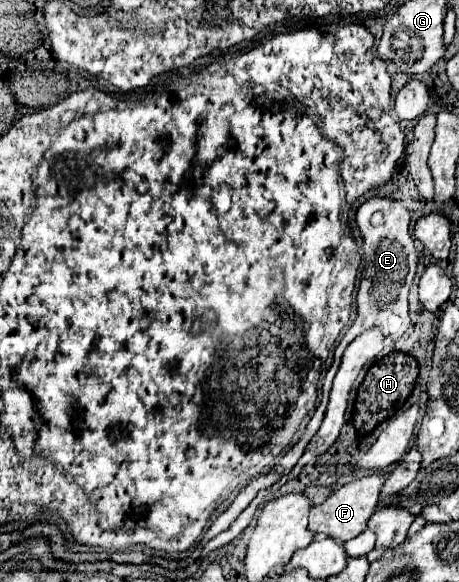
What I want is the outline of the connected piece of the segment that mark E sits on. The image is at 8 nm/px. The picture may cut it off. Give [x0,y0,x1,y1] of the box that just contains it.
[325,198,417,394]

